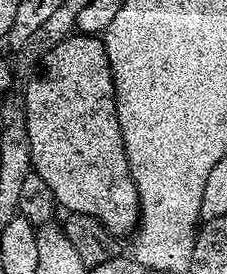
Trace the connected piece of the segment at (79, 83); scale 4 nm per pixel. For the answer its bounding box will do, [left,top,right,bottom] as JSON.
[23,32,141,236]

